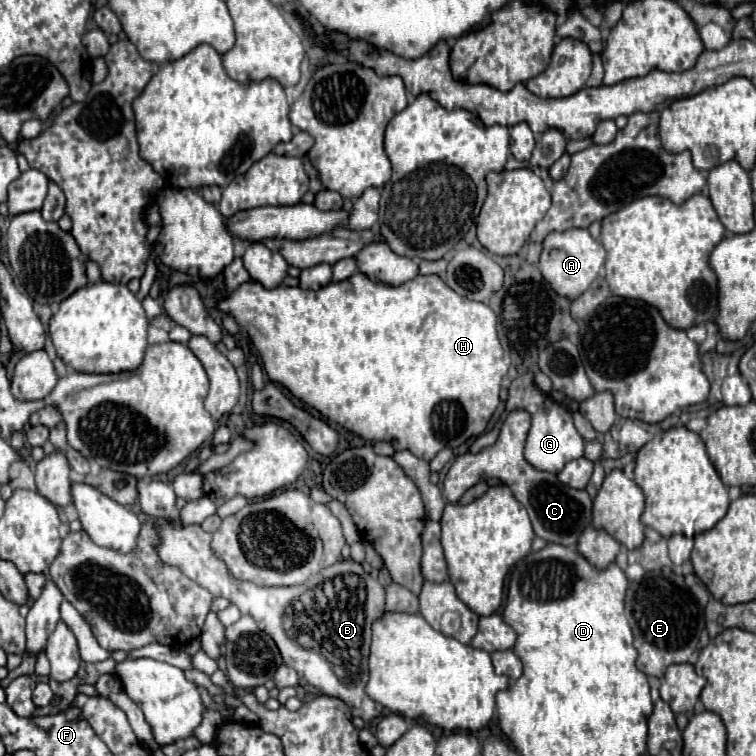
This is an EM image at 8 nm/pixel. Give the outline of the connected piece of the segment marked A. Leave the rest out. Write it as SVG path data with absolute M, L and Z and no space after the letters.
M576 228L566 232L552 232L544 238L544 250L540 254L538 268L542 272L542 278L552 286L552 290L558 296L574 300L580 294L584 294L588 286L598 278L604 262L606 262L604 246L598 240L594 240L588 230Z

